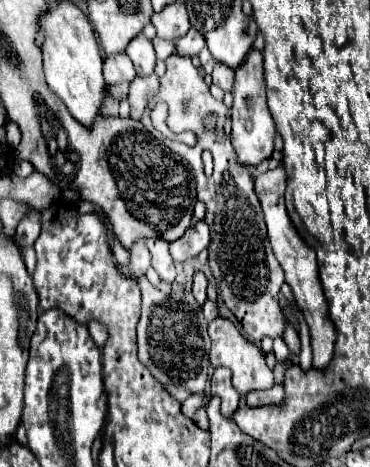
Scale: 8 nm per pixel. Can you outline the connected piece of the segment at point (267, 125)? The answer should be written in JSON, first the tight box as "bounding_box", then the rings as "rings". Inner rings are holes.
{"bounding_box":[230,48,276,166],"rings":[[[252,48],[248,52],[248,58],[234,72],[236,72],[236,78],[234,78],[234,88],[232,88],[234,104],[232,104],[232,136],[230,136],[230,140],[238,154],[238,160],[242,164],[254,166],[254,164],[260,164],[264,158],[270,158],[270,154],[274,152],[274,136],[276,136],[274,120],[272,120],[268,104],[266,104],[262,52]],[[246,122],[252,124],[250,130],[246,128]]]}

